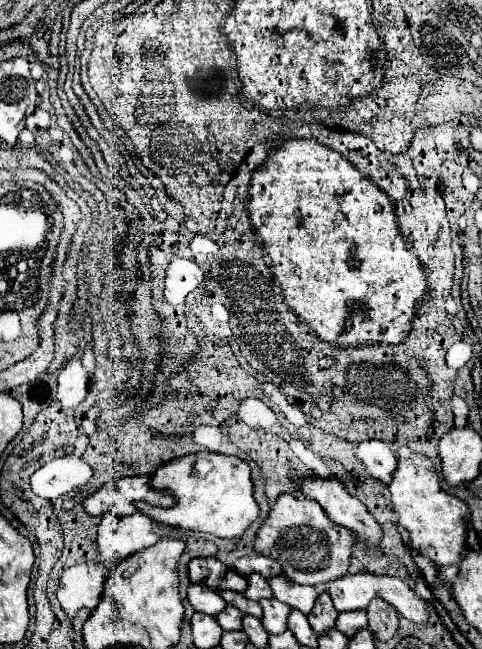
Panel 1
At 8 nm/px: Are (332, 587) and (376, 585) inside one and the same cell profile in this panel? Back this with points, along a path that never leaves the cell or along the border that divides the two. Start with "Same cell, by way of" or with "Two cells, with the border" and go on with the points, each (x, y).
Same cell, by way of (351, 585)

